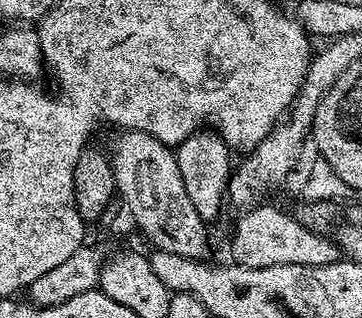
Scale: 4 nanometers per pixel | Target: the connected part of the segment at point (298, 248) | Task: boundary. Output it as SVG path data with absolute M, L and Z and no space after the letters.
M258 204L246 209L233 230L233 258L238 266L271 268L275 264L331 264L338 261L339 247L332 237L315 234L292 213L284 214L277 206Z

